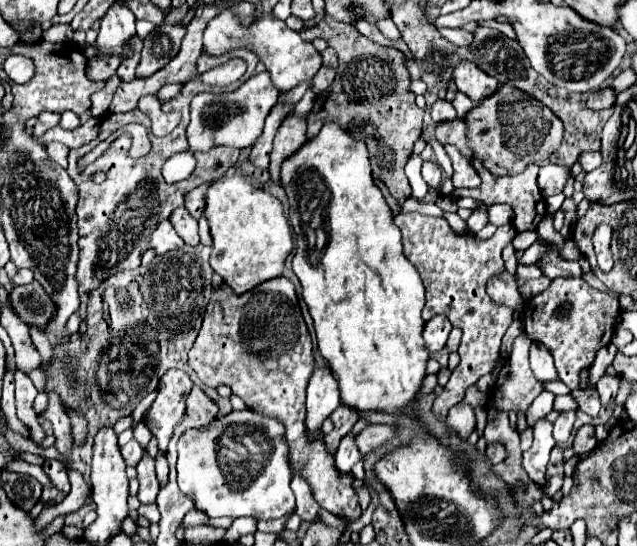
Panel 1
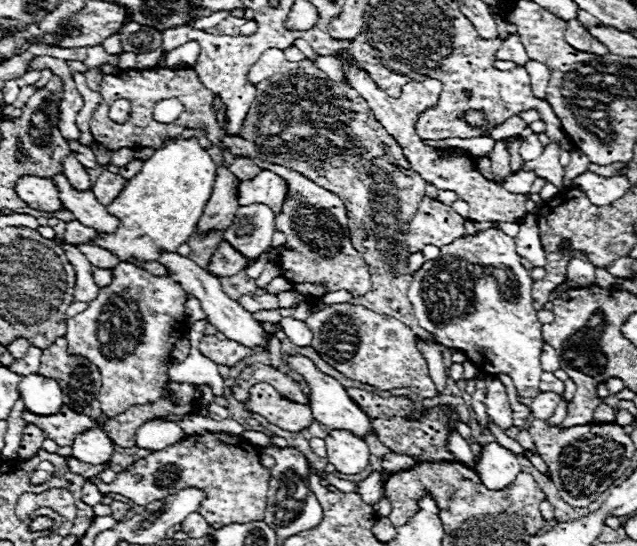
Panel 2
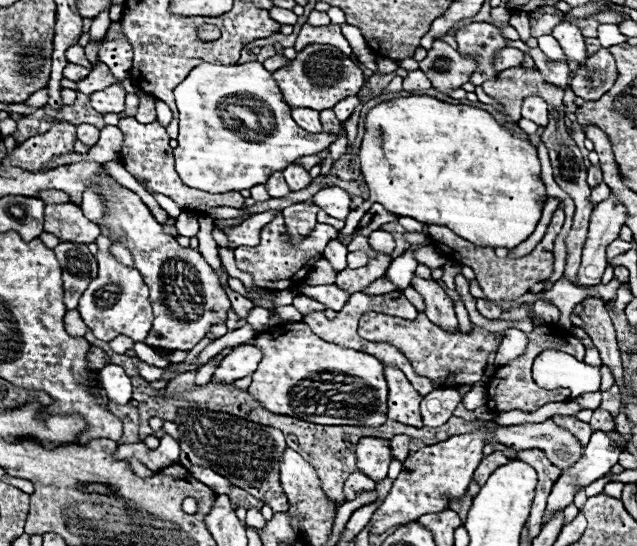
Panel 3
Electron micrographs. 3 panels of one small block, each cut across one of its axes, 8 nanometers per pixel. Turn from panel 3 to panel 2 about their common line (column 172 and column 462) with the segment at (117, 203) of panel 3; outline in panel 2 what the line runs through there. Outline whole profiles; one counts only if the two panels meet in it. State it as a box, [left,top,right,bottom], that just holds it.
[408,228,542,398]

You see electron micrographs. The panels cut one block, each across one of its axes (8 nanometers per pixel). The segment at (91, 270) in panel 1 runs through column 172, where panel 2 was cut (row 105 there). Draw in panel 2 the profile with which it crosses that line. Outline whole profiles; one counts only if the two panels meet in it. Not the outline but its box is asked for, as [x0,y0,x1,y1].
[90,68,224,150]

